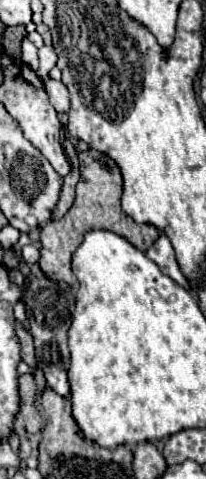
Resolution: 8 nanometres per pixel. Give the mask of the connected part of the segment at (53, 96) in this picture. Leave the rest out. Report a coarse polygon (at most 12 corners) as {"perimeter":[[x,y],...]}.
{"perimeter":[[50,78],[44,88],[58,112],[70,110],[70,94],[61,80]]}

